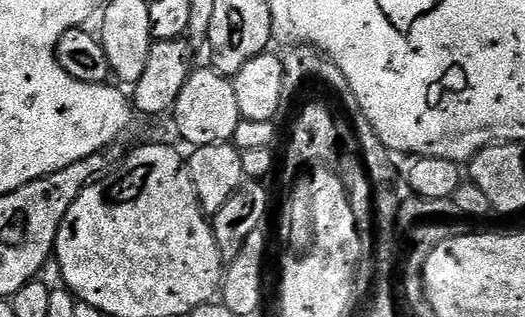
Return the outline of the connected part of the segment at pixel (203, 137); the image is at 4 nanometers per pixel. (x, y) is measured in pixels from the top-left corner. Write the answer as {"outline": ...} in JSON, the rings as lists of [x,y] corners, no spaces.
{"outline":[[[204,65],[201,71],[193,70],[189,74],[186,85],[182,85],[182,93],[178,93],[178,101],[174,108],[175,115],[176,131],[189,143],[189,148],[231,143],[234,129],[238,129],[241,120],[231,78],[218,74],[208,65]]]}

